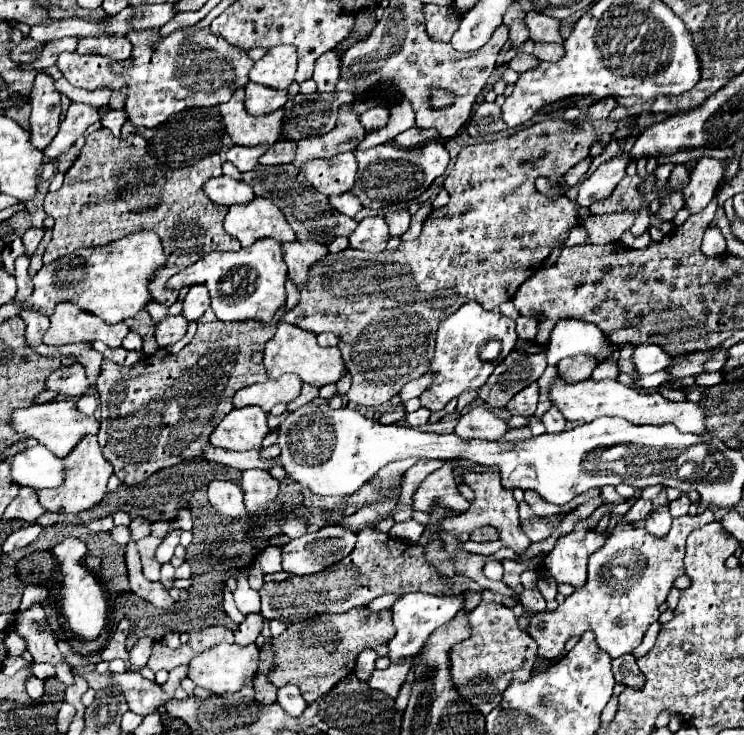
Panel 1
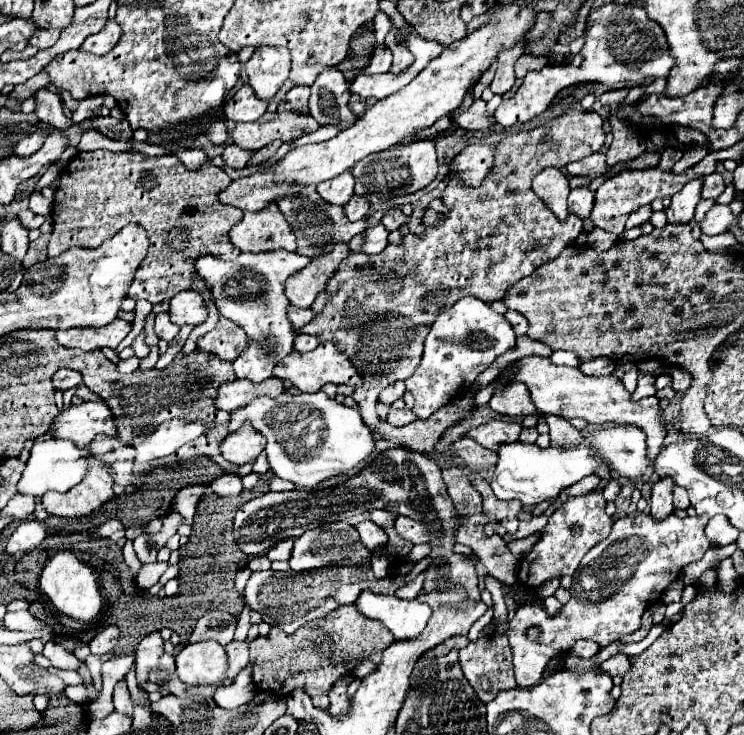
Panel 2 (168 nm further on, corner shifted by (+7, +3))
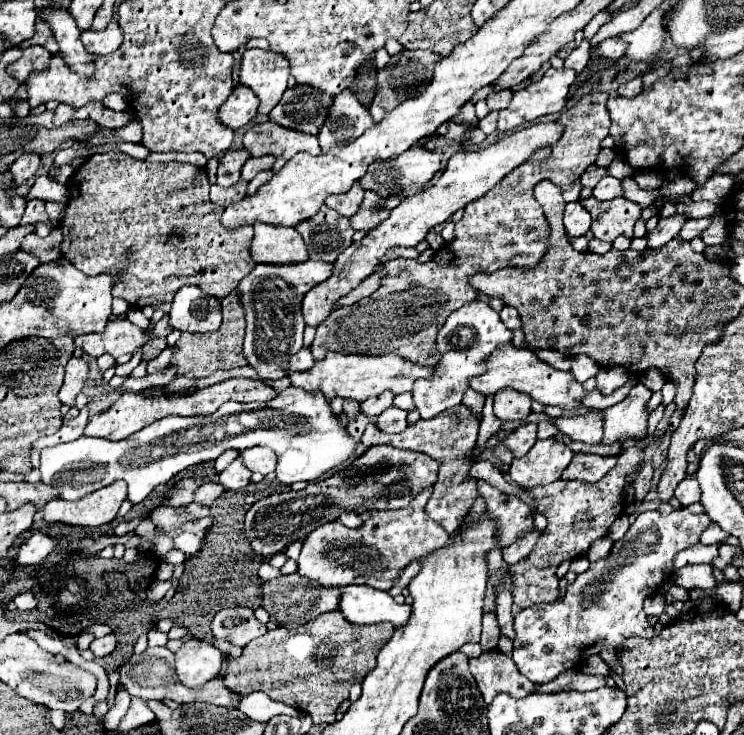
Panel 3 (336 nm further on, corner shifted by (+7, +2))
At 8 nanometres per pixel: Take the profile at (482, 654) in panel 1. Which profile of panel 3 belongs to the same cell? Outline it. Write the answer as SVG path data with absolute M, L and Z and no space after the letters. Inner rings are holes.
M500 650L484 652L478 658L468 658L468 666L486 704L492 704L494 696L500 692L514 698L524 698L534 692L534 682L528 682L528 678L516 670L512 658Z

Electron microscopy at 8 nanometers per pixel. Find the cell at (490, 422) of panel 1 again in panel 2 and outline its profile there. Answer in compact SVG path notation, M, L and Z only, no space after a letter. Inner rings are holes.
M492 419L486 425L470 429L468 437L472 437L480 445L496 451L496 449L500 449L500 445L516 443L520 437L520 431L522 431L520 423L504 423L504 421Z

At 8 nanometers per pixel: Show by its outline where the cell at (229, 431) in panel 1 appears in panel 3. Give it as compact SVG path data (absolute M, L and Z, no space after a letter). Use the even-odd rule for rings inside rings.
M252 446L252 448L240 450L238 458L250 472L260 472L264 476L268 472L274 472L274 468L276 468L276 454L274 454L274 450L270 450L266 446Z

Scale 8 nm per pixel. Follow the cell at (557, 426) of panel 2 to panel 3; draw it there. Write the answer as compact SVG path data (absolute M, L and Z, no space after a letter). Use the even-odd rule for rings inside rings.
M576 452L572 456L572 462L562 472L560 480L584 480L584 482L596 482L600 480L612 466L616 466L616 458L610 456L596 456L586 452Z

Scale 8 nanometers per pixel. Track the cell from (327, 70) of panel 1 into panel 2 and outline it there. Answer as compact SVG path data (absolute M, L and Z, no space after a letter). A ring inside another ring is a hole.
M324 69L310 89L310 115L322 127L336 125L344 131L356 123L358 115L354 115L348 107L352 95L350 87L338 69Z

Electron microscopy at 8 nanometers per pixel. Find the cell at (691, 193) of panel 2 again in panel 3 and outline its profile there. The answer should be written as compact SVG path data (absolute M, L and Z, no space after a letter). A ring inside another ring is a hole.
M676 212L670 218L660 218L656 230L648 234L648 248L660 248L666 242L670 242L674 236L678 236L678 232L682 230L682 226L686 222L688 222L688 218L680 212Z

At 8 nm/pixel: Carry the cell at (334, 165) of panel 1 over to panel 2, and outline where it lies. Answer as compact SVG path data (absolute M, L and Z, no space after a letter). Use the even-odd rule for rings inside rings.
M346 171L334 179L320 183L316 189L324 201L332 205L346 205L354 195L354 177L350 171Z

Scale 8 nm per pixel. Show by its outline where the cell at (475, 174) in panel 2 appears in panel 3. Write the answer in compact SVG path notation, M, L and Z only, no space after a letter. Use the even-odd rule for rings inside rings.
M540 122L528 128L522 128L514 134L508 134L504 138L500 138L498 142L480 148L480 150L460 150L456 152L448 164L446 170L442 174L442 178L422 190L420 194L406 198L400 206L396 206L390 216L376 226L374 230L370 230L364 240L360 242L352 242L332 264L332 276L324 282L320 282L318 286L314 286L312 290L306 292L304 300L302 300L302 314L308 326L318 326L332 310L332 304L348 294L348 290L356 288L364 278L368 278L374 268L378 266L380 260L384 260L384 254L394 248L394 246L416 246L418 242L424 240L426 232L432 226L438 226L442 222L446 222L456 210L464 208L466 204L478 200L482 194L486 194L490 188L494 188L508 172L512 172L516 166L520 166L520 162L526 162L534 150L550 146L552 142L556 142L560 138L560 128L556 122Z

